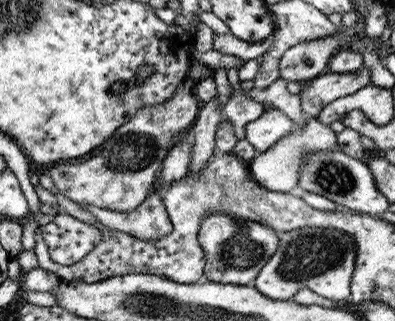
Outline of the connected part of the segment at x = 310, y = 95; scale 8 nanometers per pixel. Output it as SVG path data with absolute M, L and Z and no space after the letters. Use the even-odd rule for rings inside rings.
M363 65L355 73L326 72L313 78L307 88L298 93L300 109L308 117L317 117L321 108L335 99L351 95L357 89L370 84L367 70Z

